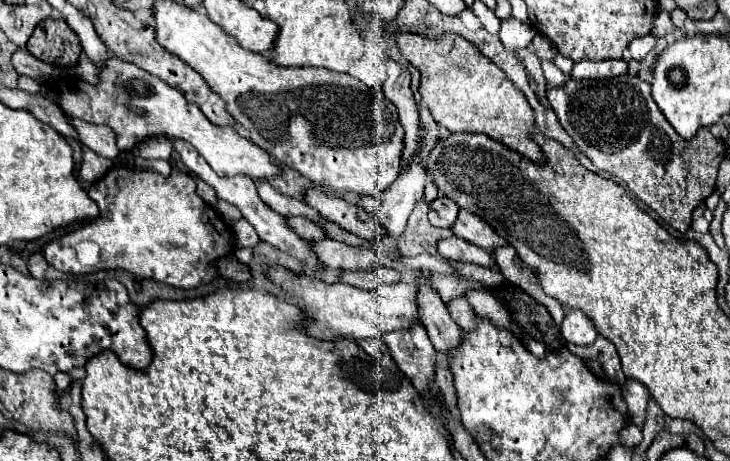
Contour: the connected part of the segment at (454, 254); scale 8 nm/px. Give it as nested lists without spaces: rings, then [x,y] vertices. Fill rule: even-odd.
[[[456,236],[440,240],[436,244],[436,248],[438,248],[438,254],[444,260],[450,260],[450,262],[468,262],[468,264],[480,264],[480,266],[494,266],[494,260],[486,250],[480,250],[478,246],[472,246],[472,244],[464,242],[462,238],[456,238]]]

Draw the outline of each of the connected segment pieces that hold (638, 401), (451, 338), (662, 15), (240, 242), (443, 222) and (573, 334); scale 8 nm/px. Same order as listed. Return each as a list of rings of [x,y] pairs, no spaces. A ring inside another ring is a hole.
[[[628,380],[624,384],[624,400],[628,404],[628,410],[630,410],[630,420],[640,428],[644,424],[644,410],[646,410],[646,404],[648,404],[648,390],[636,382],[636,380]]]
[[[426,280],[416,282],[416,286],[418,286],[416,304],[418,304],[418,312],[420,312],[420,322],[428,330],[428,336],[430,336],[434,348],[438,352],[448,354],[448,350],[452,350],[452,346],[460,344],[462,332],[460,332],[458,324],[450,318],[446,304],[442,302],[436,288]]]
[[[664,11],[656,12],[651,34],[657,38],[661,38],[672,33],[673,30],[674,25],[671,21],[670,13]]]
[[[238,220],[238,222],[232,222],[232,224],[228,224],[230,228],[232,228],[232,232],[234,232],[234,242],[236,242],[236,246],[238,248],[242,248],[242,246],[254,246],[254,244],[258,244],[258,234],[256,234],[256,230],[254,230],[254,226],[248,222],[248,220]]]
[[[438,196],[434,202],[430,202],[430,224],[436,228],[450,228],[458,218],[458,210],[460,208],[456,206],[456,202],[452,202],[452,198]]]
[[[566,310],[566,316],[564,316],[560,330],[568,342],[578,344],[578,346],[588,346],[598,336],[592,320],[580,310]]]

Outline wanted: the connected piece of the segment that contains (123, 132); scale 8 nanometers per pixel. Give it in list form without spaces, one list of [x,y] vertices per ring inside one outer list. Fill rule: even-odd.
[[[116,56],[96,64],[96,70],[98,84],[92,86],[86,80],[66,82],[66,94],[56,94],[56,102],[72,118],[110,126],[118,136],[118,148],[122,152],[134,150],[146,138],[164,136],[190,142],[220,176],[246,174],[250,178],[268,178],[278,172],[272,158],[264,150],[260,150],[248,138],[240,136],[234,128],[220,128],[210,124],[200,108],[190,104],[176,88],[168,86],[150,72]],[[132,108],[142,110],[144,114],[136,114]]]

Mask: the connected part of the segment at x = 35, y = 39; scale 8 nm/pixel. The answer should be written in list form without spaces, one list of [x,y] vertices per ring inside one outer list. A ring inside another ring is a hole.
[[[46,18],[36,26],[32,38],[28,40],[28,50],[42,62],[72,66],[76,64],[82,46],[74,30],[70,30],[64,20]]]

